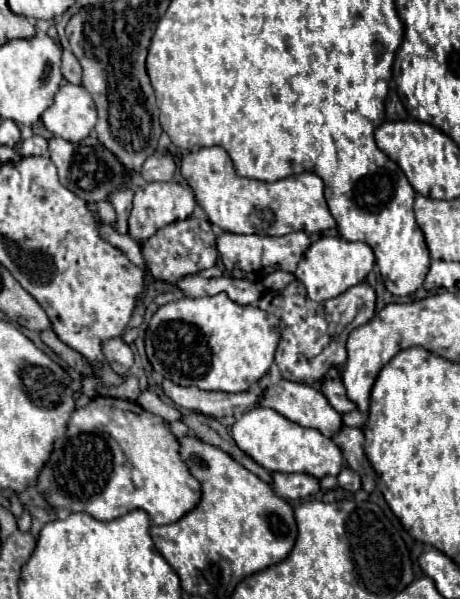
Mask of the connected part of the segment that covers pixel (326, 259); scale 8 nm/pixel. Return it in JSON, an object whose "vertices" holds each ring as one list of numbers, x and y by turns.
{"vertices":[[321,236,305,250,295,276,305,284,311,300,323,302,363,282,365,276,371,272,373,264,375,264,373,250,365,242,347,242,340,236]]}

